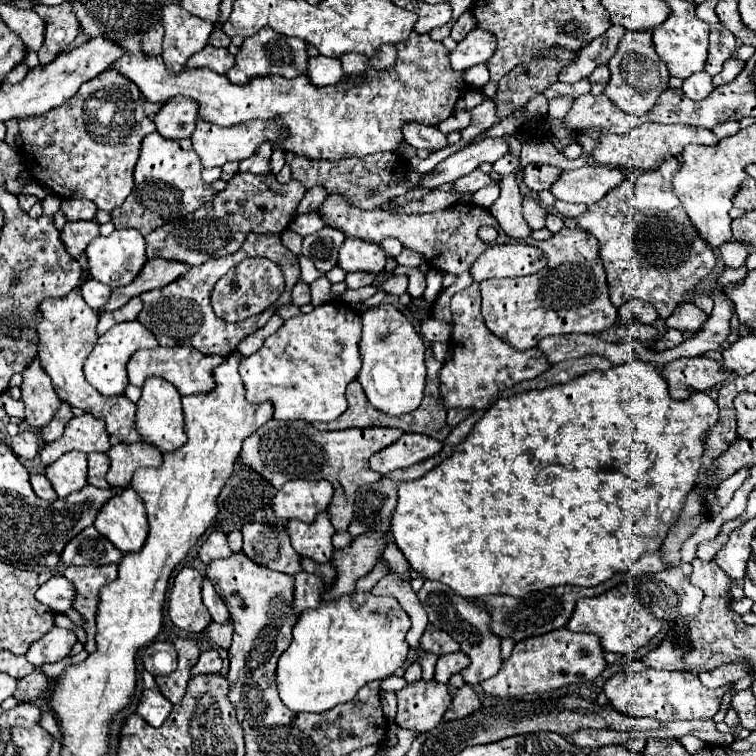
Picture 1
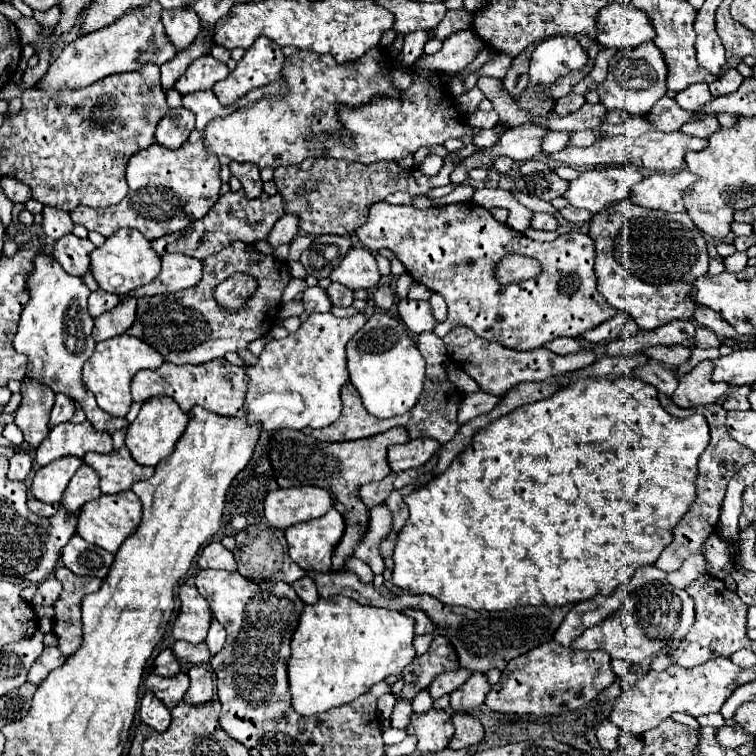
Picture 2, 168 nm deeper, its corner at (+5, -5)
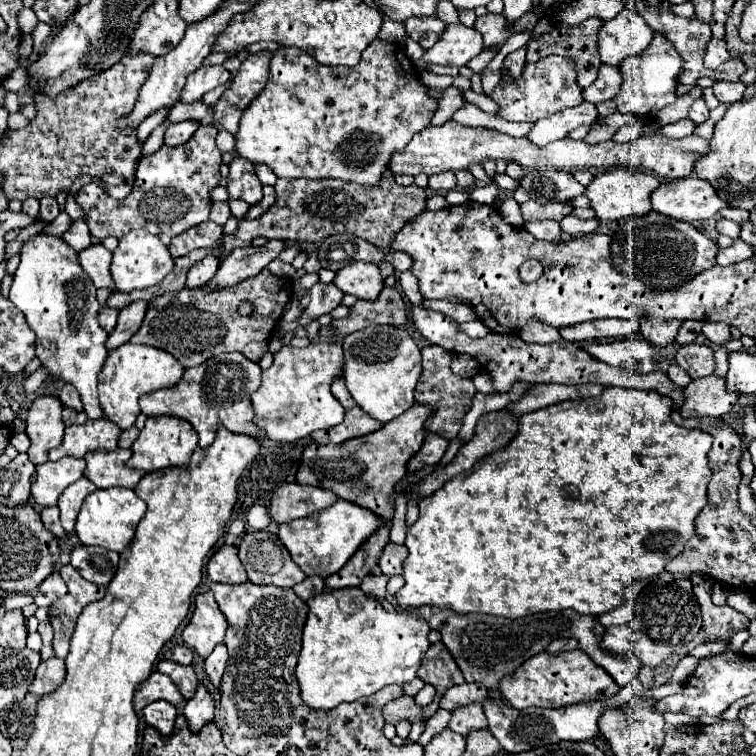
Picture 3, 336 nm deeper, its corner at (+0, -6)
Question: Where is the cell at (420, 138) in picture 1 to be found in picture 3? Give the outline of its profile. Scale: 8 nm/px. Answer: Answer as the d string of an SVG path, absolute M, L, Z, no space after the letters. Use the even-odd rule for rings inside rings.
M440 173L440 175L430 177L428 189L430 191L452 191L452 189L456 189L454 173Z

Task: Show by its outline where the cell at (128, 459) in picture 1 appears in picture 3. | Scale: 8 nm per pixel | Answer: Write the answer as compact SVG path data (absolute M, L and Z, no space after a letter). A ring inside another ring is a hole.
M114 449L114 451L92 451L86 453L86 471L84 477L90 479L98 489L108 487L130 487L134 489L144 477L138 469L126 467L126 459L132 457L130 449Z

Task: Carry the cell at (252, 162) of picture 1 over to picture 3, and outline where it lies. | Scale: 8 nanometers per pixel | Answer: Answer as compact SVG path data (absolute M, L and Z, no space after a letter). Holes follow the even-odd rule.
M236 157L230 163L226 189L232 199L242 199L248 205L256 205L262 199L262 183L256 177L254 165L242 157Z

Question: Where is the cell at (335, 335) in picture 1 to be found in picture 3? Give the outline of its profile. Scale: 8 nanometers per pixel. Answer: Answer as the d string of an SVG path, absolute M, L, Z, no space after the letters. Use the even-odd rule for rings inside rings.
M326 325L320 329L322 337L318 343L308 345L304 349L298 347L282 347L278 353L274 353L274 363L262 371L262 383L256 393L252 393L252 405L256 411L256 425L260 431L268 435L268 439L274 441L298 441L308 437L312 431L328 429L338 425L344 419L344 409L334 401L334 395L330 393L330 381L338 375L342 375L342 341L336 339L330 343L328 337L334 335L334 331Z

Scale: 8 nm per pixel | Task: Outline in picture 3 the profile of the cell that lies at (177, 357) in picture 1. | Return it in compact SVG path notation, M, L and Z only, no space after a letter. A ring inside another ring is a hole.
M220 353L194 369L186 369L182 381L174 389L160 389L158 393L150 393L142 397L140 407L142 413L148 417L170 415L188 421L196 429L202 449L214 441L214 435L220 427L226 427L228 431L238 435L264 439L264 433L258 431L254 423L254 409L250 401L250 395L252 391L258 389L258 385L260 385L258 363L242 357L242 353Z

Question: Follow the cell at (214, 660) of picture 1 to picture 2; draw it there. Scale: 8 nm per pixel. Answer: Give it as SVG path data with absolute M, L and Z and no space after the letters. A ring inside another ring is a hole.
M203 666L189 668L189 690L185 692L185 702L189 704L205 704L215 698L213 694L213 674Z

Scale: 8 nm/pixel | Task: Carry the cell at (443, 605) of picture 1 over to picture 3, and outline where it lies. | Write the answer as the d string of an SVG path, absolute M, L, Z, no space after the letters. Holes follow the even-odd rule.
M468 705L466 709L458 709L458 713L452 713L452 719L450 719L448 727L458 735L468 737L472 731L486 729L488 719L486 719L480 705Z

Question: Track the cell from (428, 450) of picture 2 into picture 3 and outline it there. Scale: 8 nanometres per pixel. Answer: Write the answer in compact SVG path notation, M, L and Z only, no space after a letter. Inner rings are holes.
M428 433L422 449L408 461L408 471L420 471L424 467L436 465L444 457L446 449L448 449L448 439L444 439L436 433Z

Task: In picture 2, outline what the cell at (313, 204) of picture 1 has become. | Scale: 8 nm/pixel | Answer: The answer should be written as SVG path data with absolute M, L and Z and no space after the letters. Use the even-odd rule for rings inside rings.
M285 214L281 220L277 220L277 224L273 226L271 234L269 234L269 244L271 246L281 246L281 244L289 244L295 234L299 232L299 216L293 214Z

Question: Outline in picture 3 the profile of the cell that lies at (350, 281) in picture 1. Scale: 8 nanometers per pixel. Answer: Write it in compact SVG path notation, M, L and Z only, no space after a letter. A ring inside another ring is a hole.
M316 283L310 289L310 305L298 317L298 327L306 327L310 321L318 319L320 315L330 313L334 307L340 305L342 297L344 297L344 293L338 293L338 287L334 283L328 283L328 285Z

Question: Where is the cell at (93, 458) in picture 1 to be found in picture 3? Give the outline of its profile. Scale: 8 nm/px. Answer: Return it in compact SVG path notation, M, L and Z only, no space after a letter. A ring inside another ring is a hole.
M86 477L78 479L76 483L68 485L64 489L64 493L60 495L58 499L58 509L60 509L60 521L62 521L62 527L68 531L68 533L74 533L74 523L76 523L76 517L80 513L80 507L84 503L84 499L94 493L96 487L92 481L88 481Z

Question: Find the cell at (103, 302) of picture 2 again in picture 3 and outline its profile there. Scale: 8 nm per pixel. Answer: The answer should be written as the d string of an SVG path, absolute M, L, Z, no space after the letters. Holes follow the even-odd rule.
M106 305L100 307L98 321L100 321L100 325L102 325L102 329L106 333L112 333L112 329L116 327L116 319L118 319L118 311L116 309L106 309Z

